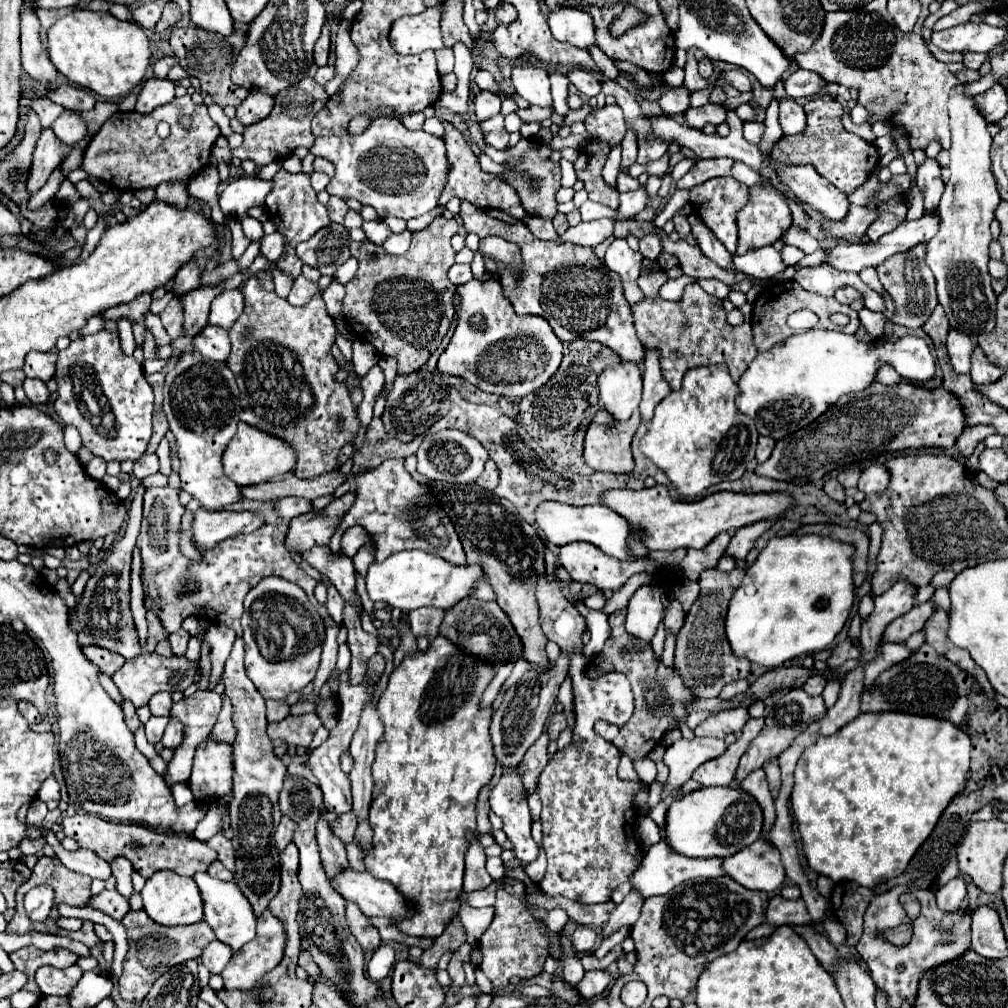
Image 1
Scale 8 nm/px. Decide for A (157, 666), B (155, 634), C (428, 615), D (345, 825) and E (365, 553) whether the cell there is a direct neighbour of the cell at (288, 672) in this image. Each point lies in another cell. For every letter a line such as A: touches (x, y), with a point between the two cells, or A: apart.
A: apart
B: apart
C: apart
D: apart
E: apart

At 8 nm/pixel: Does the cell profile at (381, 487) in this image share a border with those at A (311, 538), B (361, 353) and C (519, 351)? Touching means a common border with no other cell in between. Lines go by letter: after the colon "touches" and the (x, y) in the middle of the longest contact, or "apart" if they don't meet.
A: touches (342, 516)
B: apart
C: apart

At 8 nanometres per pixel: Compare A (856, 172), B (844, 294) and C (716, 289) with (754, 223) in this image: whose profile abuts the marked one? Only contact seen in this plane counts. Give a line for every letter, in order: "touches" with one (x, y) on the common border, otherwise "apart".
A: apart
B: apart
C: apart

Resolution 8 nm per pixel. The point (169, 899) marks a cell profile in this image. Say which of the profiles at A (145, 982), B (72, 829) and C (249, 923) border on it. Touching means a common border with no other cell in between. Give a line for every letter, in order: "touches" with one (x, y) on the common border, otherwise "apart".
A: touches (168, 925)
B: touches (169, 870)
C: touches (200, 895)

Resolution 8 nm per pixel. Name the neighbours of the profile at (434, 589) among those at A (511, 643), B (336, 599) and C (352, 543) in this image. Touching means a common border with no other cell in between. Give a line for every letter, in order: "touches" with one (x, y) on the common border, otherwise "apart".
A: touches (456, 602)
B: apart
C: apart

